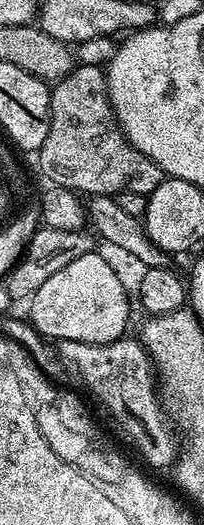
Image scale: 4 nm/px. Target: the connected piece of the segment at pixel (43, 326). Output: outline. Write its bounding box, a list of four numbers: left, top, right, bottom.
[29,252,131,344]

